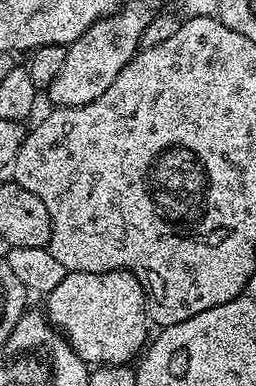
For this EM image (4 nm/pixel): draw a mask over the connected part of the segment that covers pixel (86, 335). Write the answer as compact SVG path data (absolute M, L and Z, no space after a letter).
M112 270L98 274L95 272L69 272L44 300L46 300L44 309L47 311L49 321L68 338L73 351L87 364L124 366L132 363L147 345L145 293L139 280L131 272L126 270Z

